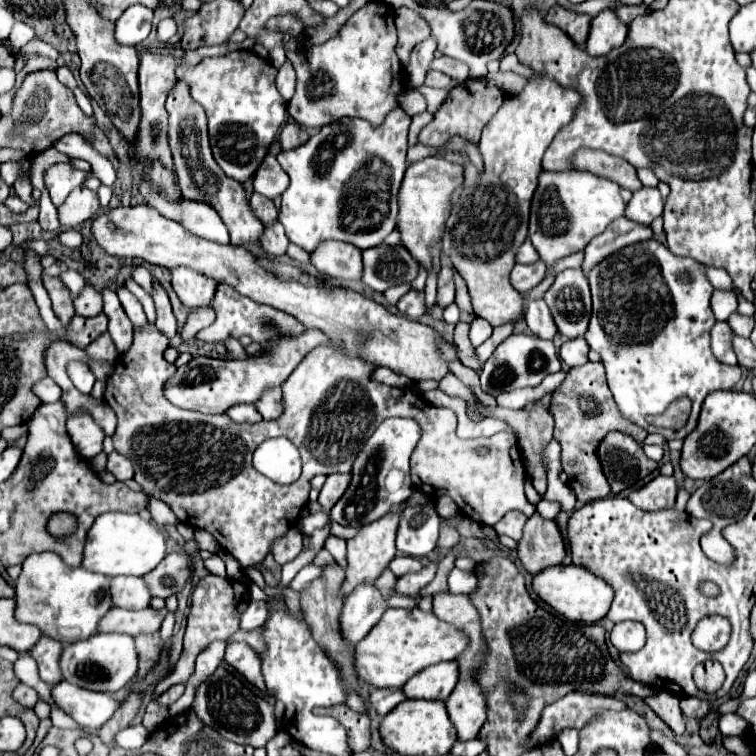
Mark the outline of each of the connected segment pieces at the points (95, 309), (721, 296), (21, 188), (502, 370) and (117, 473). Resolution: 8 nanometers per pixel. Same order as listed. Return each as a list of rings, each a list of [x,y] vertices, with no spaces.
[[[86,283],[84,289],[74,297],[74,309],[84,317],[96,315],[102,311],[102,295],[90,283]]]
[[[714,289],[710,305],[716,321],[726,321],[728,315],[738,307],[738,301],[736,301],[736,295],[730,289],[722,289],[722,291]]]
[[[18,179],[16,183],[14,183],[14,191],[16,191],[16,195],[22,199],[22,201],[26,201],[28,205],[34,205],[36,201],[32,199],[32,185],[26,181],[26,179]]]
[[[510,335],[496,347],[494,355],[486,361],[480,375],[480,387],[484,393],[498,397],[504,391],[538,387],[546,375],[556,373],[560,369],[562,365],[552,341],[542,341],[540,337],[532,337],[532,335]]]
[[[112,451],[112,453],[108,455],[108,465],[106,465],[106,469],[108,469],[118,481],[126,481],[126,479],[132,479],[132,477],[134,477],[134,467],[132,467],[132,463],[130,463],[124,455],[120,455],[118,451]]]

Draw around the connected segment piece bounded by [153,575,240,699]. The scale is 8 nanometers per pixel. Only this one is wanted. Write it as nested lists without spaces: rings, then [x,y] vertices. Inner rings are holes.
[[[208,575],[208,577],[204,577],[204,579],[198,581],[198,585],[196,585],[196,589],[192,593],[188,627],[186,627],[186,633],[184,633],[184,651],[182,651],[182,655],[180,655],[174,671],[157,684],[153,693],[154,699],[158,698],[172,685],[186,683],[190,679],[190,675],[194,673],[194,661],[196,661],[198,653],[210,641],[214,641],[214,639],[226,639],[226,637],[234,635],[238,631],[240,613],[238,613],[238,601],[234,597],[234,587],[236,587],[234,579],[222,579],[222,577],[216,577],[216,575]]]

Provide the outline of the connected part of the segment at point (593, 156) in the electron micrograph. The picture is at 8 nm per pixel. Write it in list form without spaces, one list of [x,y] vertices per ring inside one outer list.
[[[578,151],[574,167],[616,181],[620,187],[626,187],[630,191],[638,191],[642,187],[640,179],[636,177],[636,169],[630,163],[624,163],[624,159],[616,159],[600,151]]]

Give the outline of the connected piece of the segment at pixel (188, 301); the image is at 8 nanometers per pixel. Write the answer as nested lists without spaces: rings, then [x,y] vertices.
[[[186,267],[172,269],[170,273],[172,273],[172,287],[180,297],[180,301],[184,303],[184,307],[200,309],[212,303],[216,293],[216,281]]]

